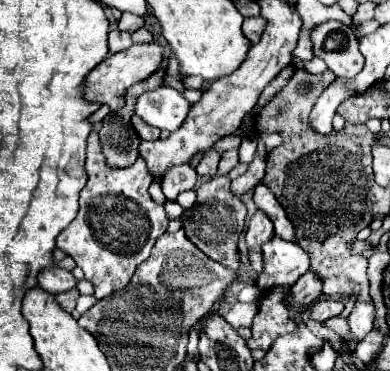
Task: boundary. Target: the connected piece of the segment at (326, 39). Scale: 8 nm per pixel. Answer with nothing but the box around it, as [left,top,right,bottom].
[310,20,364,78]

